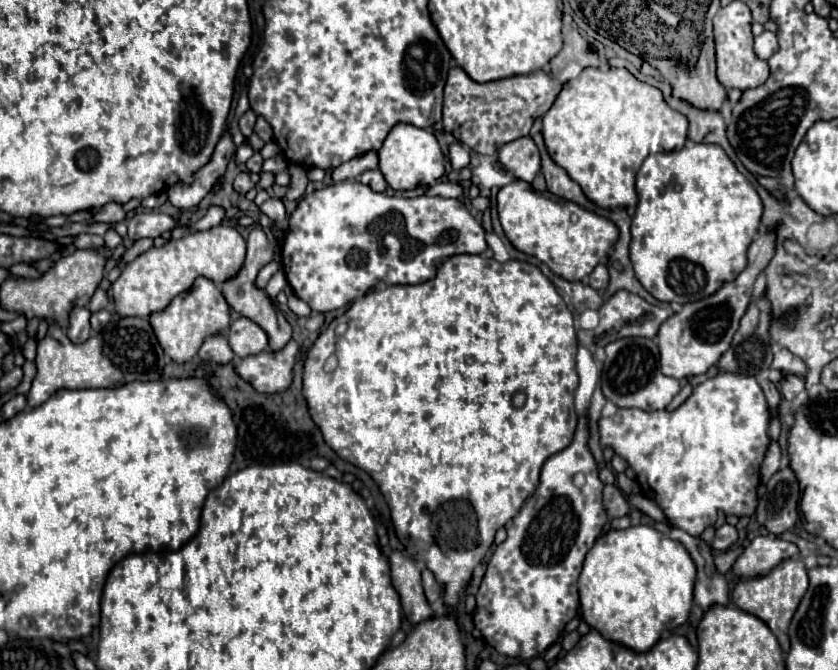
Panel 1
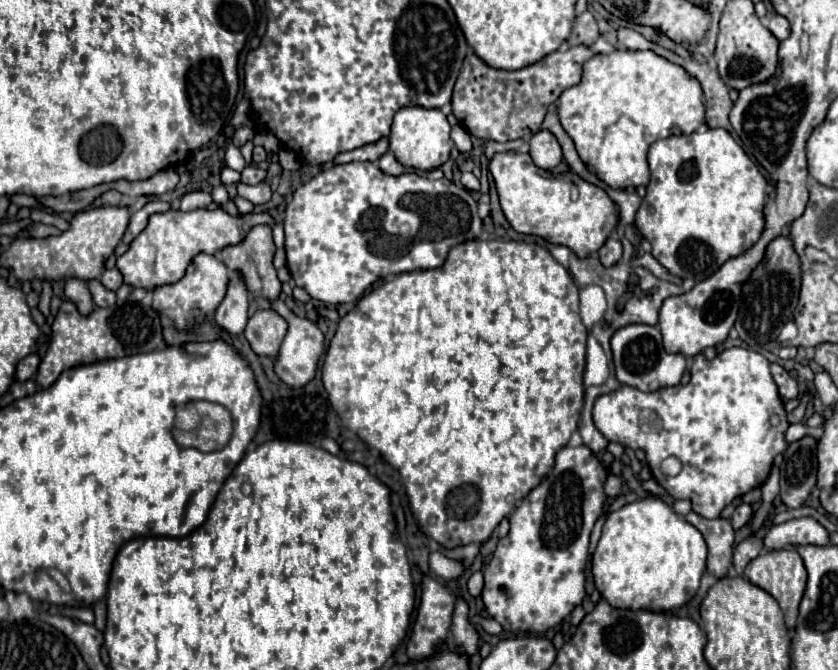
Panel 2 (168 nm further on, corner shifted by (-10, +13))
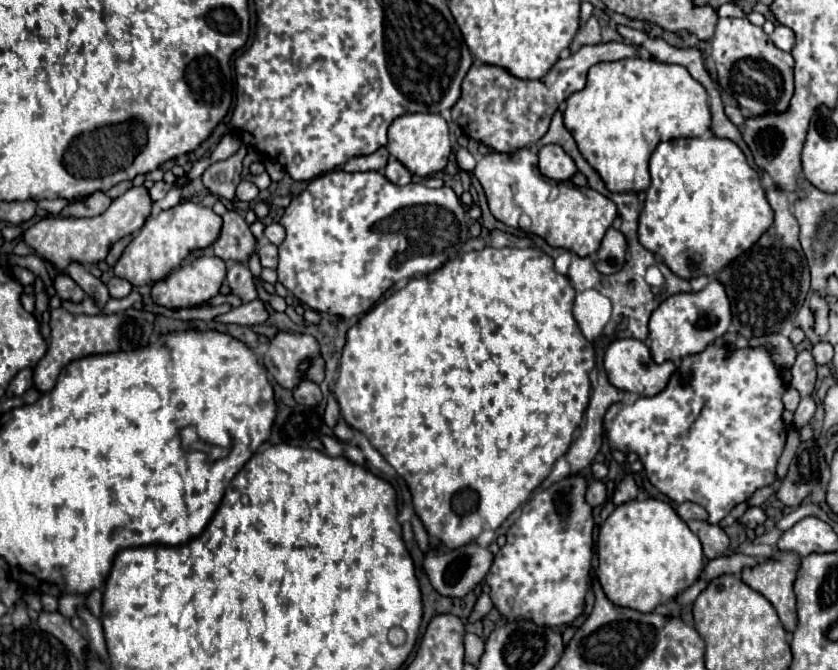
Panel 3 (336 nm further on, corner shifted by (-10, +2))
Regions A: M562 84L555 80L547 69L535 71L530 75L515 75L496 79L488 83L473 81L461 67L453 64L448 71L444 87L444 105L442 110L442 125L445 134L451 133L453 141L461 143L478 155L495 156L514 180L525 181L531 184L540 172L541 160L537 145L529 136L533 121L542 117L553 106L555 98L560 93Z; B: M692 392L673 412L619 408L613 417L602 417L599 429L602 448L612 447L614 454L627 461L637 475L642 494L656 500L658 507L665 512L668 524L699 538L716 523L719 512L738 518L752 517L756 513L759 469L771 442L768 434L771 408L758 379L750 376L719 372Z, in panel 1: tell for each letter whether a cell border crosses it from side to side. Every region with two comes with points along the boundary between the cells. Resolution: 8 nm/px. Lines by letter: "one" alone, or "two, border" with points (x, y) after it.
A: two, border (528, 136), (519, 136), (505, 142), (496, 151), (495, 156)
B: one

